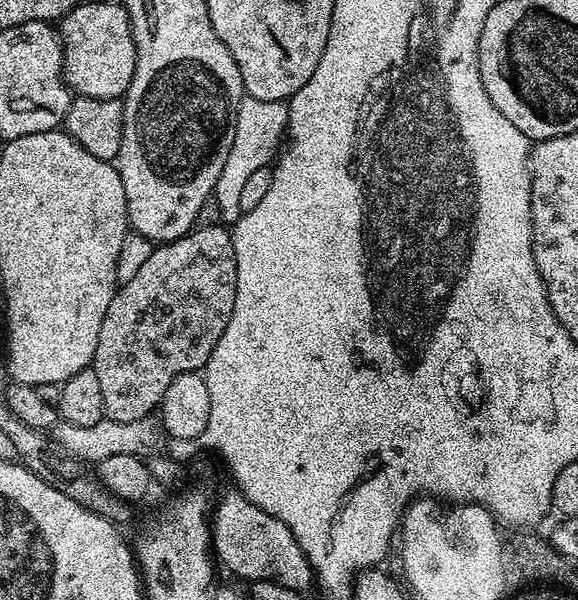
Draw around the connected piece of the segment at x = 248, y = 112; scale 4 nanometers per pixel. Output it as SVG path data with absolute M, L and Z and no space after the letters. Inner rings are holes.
M246 95L240 101L240 109L236 113L236 137L232 141L232 149L228 149L228 161L224 161L224 170L220 173L220 181L216 181L212 196L213 206L218 206L218 215L223 219L219 220L223 224L238 222L243 214L240 209L241 191L256 169L270 167L275 162L283 146L289 121L290 109L283 101L260 101L251 95Z

